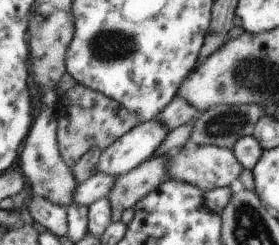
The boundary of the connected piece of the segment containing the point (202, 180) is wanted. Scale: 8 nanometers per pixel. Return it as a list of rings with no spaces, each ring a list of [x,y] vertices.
[[[189,140],[181,149],[172,151],[170,158],[166,160],[168,179],[180,178],[192,186],[198,186],[203,192],[218,187],[238,185],[242,170],[244,166],[236,160],[232,149],[216,145],[197,145],[192,140]]]

